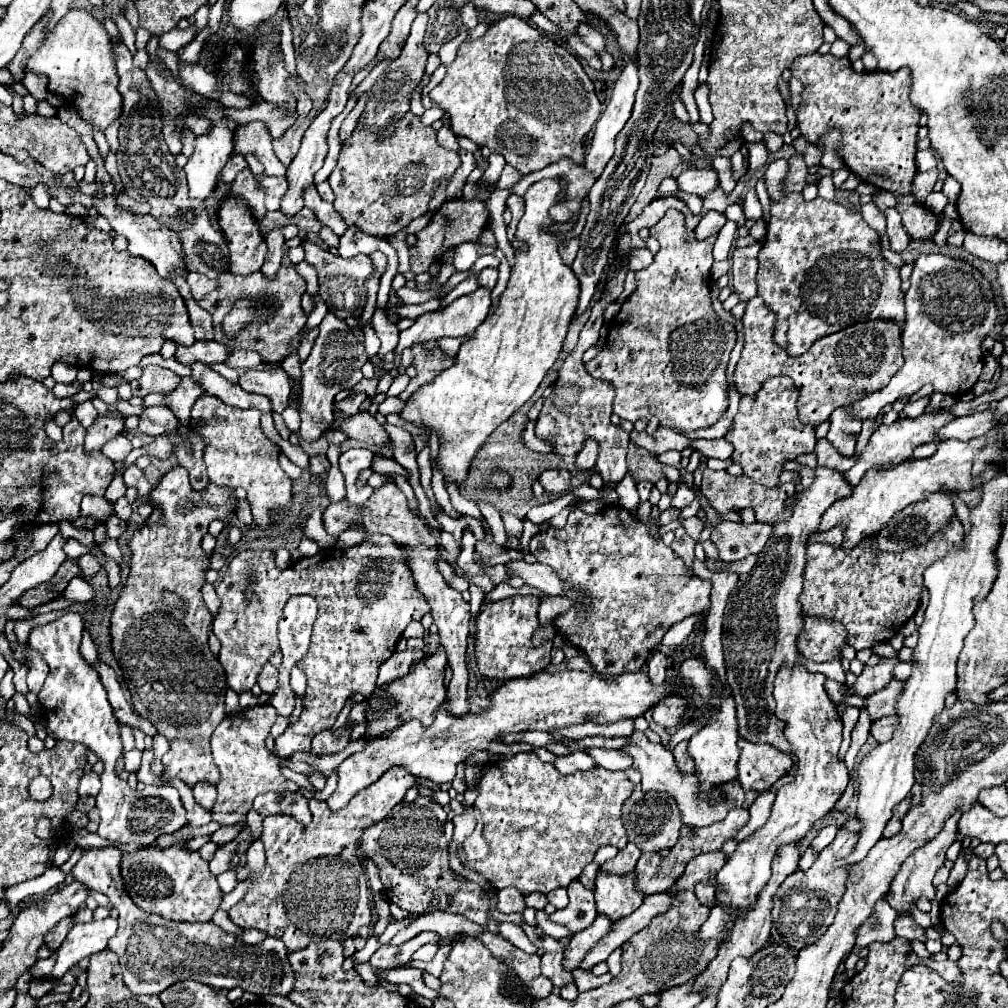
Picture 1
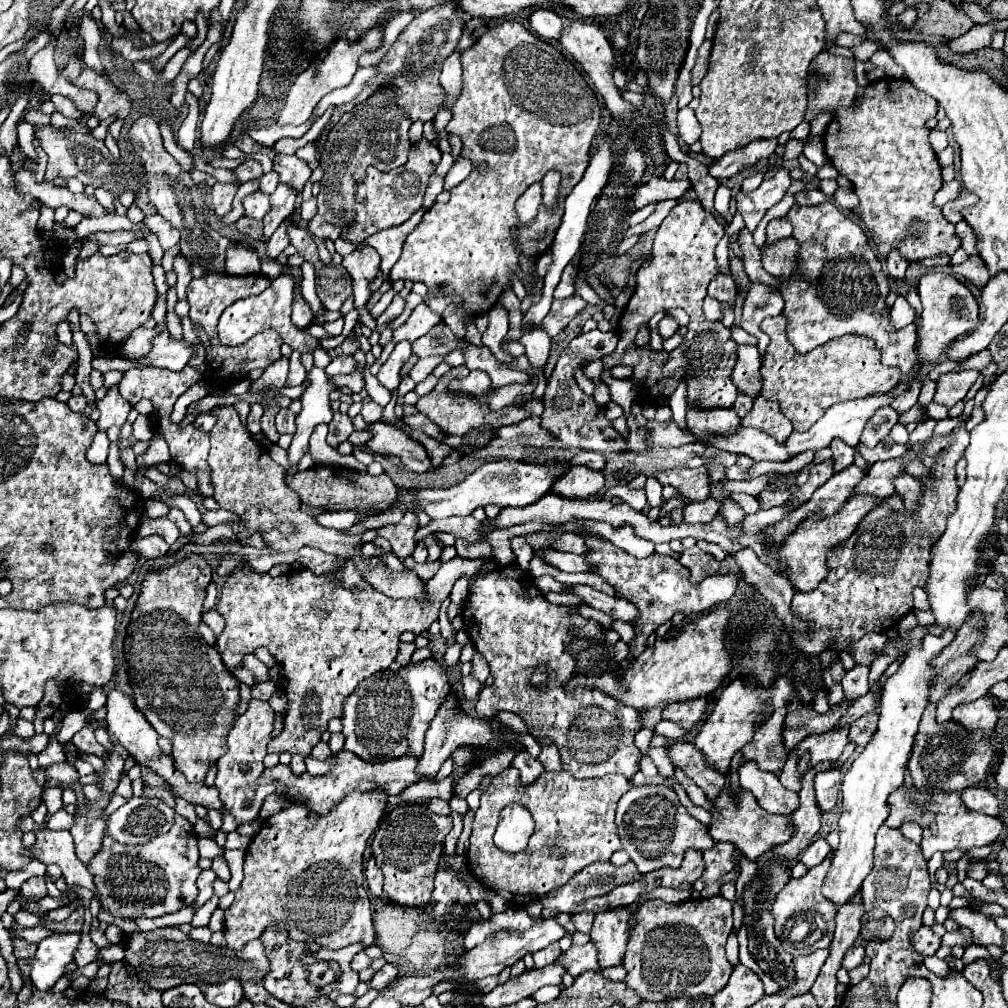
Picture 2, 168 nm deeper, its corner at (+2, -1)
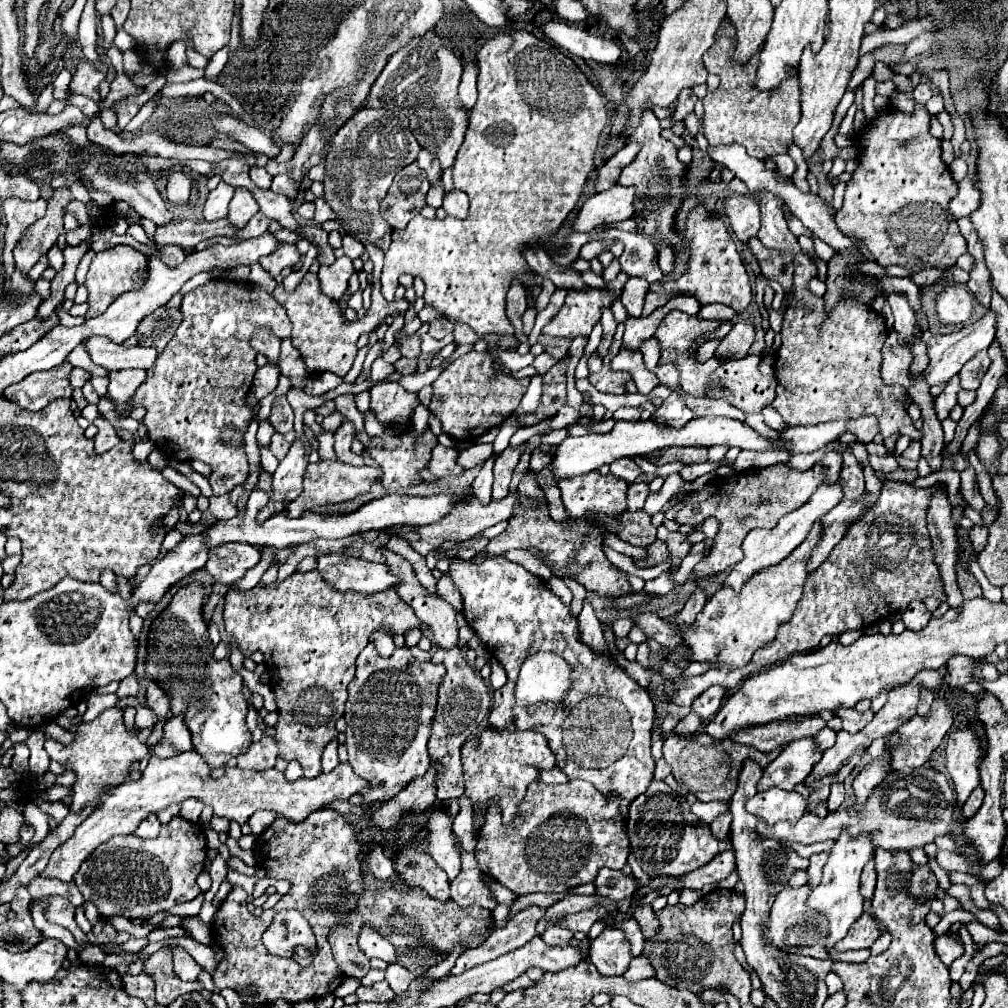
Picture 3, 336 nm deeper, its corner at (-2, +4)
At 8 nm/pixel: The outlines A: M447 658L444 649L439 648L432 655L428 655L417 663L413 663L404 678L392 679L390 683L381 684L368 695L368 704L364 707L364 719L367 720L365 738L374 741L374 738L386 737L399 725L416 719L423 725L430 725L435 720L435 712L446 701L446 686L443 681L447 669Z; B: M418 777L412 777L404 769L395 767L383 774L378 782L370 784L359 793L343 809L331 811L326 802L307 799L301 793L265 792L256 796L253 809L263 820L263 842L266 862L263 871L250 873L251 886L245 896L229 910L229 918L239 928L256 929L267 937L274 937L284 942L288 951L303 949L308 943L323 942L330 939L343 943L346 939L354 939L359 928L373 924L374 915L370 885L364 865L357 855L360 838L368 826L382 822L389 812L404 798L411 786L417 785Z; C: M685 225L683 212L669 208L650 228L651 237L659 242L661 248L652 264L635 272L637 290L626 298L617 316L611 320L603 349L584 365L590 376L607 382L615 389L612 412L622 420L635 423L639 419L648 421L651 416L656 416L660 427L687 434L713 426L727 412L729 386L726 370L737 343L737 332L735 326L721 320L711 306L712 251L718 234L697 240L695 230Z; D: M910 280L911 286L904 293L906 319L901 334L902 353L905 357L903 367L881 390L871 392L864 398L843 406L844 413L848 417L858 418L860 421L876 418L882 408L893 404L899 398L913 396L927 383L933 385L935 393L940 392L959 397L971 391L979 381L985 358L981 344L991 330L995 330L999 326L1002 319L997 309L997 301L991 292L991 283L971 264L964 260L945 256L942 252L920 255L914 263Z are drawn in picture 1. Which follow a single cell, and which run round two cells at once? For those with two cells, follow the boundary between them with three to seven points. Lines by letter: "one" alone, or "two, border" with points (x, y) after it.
A: one
B: two, border (309, 799), (307, 805), (312, 820), (307, 825), (282, 813), (269, 814), (264, 818)
C: one
D: one

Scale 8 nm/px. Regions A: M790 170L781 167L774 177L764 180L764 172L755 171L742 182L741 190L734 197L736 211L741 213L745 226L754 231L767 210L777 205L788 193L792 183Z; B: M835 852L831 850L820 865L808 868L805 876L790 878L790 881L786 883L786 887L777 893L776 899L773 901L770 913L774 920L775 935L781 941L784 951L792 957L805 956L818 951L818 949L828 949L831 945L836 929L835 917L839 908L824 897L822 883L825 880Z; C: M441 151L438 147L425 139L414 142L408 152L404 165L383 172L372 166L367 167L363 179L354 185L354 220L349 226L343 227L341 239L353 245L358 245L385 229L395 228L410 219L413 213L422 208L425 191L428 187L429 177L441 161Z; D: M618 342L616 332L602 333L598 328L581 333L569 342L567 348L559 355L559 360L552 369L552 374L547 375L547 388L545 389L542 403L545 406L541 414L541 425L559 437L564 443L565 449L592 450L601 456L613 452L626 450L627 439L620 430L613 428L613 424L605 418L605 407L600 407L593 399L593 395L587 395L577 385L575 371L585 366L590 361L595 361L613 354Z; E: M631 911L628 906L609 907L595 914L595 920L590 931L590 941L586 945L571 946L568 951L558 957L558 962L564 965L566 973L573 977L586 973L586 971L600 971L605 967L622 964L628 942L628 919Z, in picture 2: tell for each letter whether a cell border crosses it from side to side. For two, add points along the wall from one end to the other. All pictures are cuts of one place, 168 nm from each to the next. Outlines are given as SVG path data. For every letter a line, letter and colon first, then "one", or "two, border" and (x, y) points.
A: two, border (764, 180), (749, 192), (740, 190)
B: one
C: one
D: one
E: two, border (591, 939), (597, 948), (597, 962), (600, 969)

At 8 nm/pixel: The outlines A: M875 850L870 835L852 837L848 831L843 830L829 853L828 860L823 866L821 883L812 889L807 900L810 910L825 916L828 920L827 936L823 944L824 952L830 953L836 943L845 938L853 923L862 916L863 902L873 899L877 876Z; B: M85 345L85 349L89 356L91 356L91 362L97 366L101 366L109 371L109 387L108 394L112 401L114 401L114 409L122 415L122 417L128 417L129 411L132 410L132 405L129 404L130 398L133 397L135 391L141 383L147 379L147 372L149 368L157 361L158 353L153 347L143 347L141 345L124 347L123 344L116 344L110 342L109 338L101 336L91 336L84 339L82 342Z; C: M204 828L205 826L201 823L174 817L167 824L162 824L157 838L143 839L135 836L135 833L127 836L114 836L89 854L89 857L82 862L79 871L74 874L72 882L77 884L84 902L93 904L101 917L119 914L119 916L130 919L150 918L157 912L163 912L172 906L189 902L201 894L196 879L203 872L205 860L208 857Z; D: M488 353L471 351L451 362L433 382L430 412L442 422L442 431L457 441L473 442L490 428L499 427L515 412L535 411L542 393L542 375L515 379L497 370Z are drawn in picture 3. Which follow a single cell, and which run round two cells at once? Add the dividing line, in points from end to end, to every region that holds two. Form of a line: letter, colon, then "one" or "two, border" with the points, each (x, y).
A: two, border (873, 859), (863, 867), (859, 877), (859, 892), (865, 899)
B: two, border (110, 371), (123, 368), (142, 368), (145, 371)
C: one
D: two, border (530, 379), (515, 409), (516, 411)

